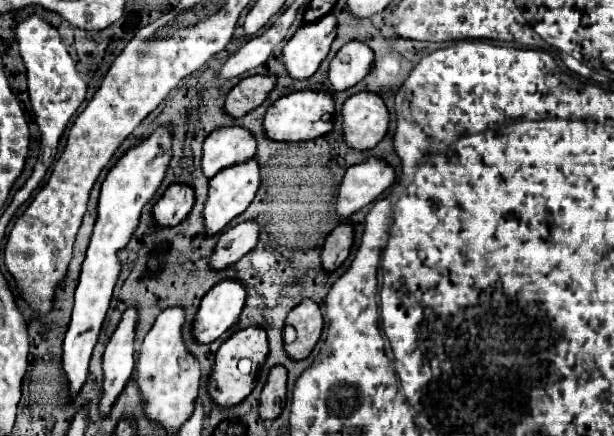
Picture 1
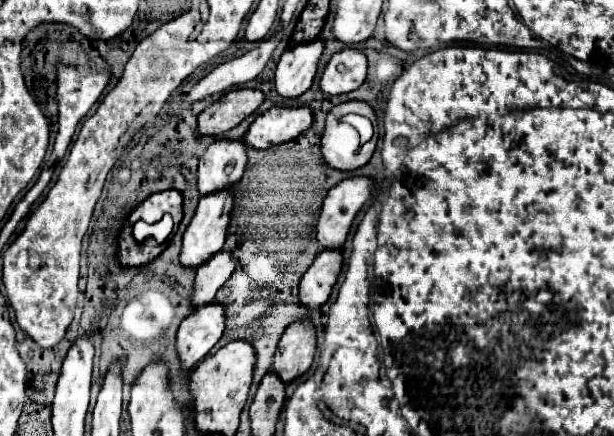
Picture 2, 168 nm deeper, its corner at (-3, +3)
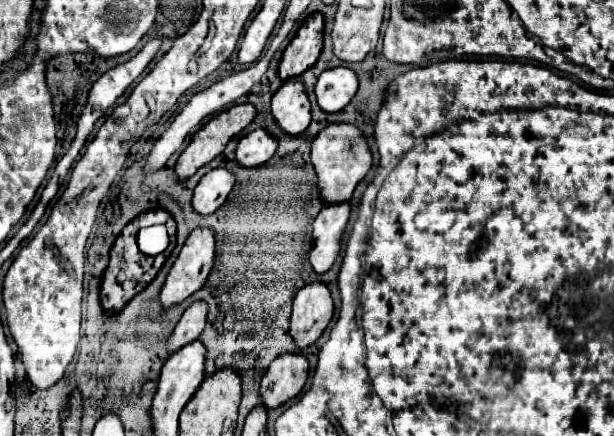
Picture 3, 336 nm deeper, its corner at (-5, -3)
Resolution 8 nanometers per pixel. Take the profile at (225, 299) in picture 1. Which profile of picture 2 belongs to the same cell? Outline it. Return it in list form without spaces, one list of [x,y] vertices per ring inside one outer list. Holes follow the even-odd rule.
[[[221,302],[197,306],[179,326],[177,352],[185,370],[197,366],[219,342],[225,330],[225,308]]]

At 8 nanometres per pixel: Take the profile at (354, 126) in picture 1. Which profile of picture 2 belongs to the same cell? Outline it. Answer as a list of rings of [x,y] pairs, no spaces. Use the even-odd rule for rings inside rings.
[[[349,100],[349,102],[337,104],[329,112],[325,132],[321,136],[321,152],[323,152],[323,158],[327,160],[327,164],[333,168],[339,168],[339,170],[355,170],[355,168],[367,164],[369,158],[373,156],[373,150],[377,144],[377,136],[373,136],[369,142],[365,142],[359,148],[359,134],[355,132],[355,128],[341,122],[341,116],[345,116],[349,112],[367,116],[369,120],[377,120],[375,110],[363,100]]]

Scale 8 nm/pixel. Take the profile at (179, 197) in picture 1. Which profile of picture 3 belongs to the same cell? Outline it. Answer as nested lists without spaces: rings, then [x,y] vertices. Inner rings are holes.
[[[149,210],[149,212],[139,214],[135,220],[131,220],[131,222],[123,228],[123,232],[119,234],[119,238],[115,240],[113,248],[117,246],[119,250],[111,250],[109,266],[107,266],[107,270],[105,270],[103,276],[101,276],[101,306],[103,306],[103,310],[105,310],[107,316],[119,314],[135,294],[139,294],[141,290],[145,290],[145,288],[151,284],[151,280],[157,276],[157,272],[159,272],[161,266],[165,264],[167,254],[147,256],[147,254],[141,254],[141,250],[131,250],[131,248],[137,248],[137,232],[139,232],[141,228],[155,226],[155,224],[165,224],[165,226],[167,226],[169,240],[171,240],[171,248],[175,248],[175,220],[171,218],[169,212],[165,212],[165,210]]]

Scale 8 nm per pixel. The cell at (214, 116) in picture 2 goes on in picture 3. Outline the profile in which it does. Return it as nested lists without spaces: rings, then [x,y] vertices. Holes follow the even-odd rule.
[[[253,104],[231,106],[219,116],[211,118],[191,140],[191,144],[183,150],[175,164],[175,174],[179,182],[185,182],[193,176],[201,166],[211,162],[215,156],[223,152],[227,142],[239,134],[243,128],[251,124],[257,110]]]

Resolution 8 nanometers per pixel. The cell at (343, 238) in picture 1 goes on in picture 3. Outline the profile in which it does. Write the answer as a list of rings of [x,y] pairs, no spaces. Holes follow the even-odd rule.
[[[313,282],[303,286],[295,300],[289,320],[289,336],[297,348],[307,348],[319,340],[333,316],[331,292],[325,284]]]

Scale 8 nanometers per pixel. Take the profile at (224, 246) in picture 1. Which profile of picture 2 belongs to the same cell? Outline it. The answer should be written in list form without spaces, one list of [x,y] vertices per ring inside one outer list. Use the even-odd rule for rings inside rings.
[[[223,248],[213,254],[209,260],[197,266],[195,278],[195,292],[193,292],[193,306],[209,304],[215,298],[215,292],[225,284],[225,280],[235,272],[235,256],[231,250]]]

